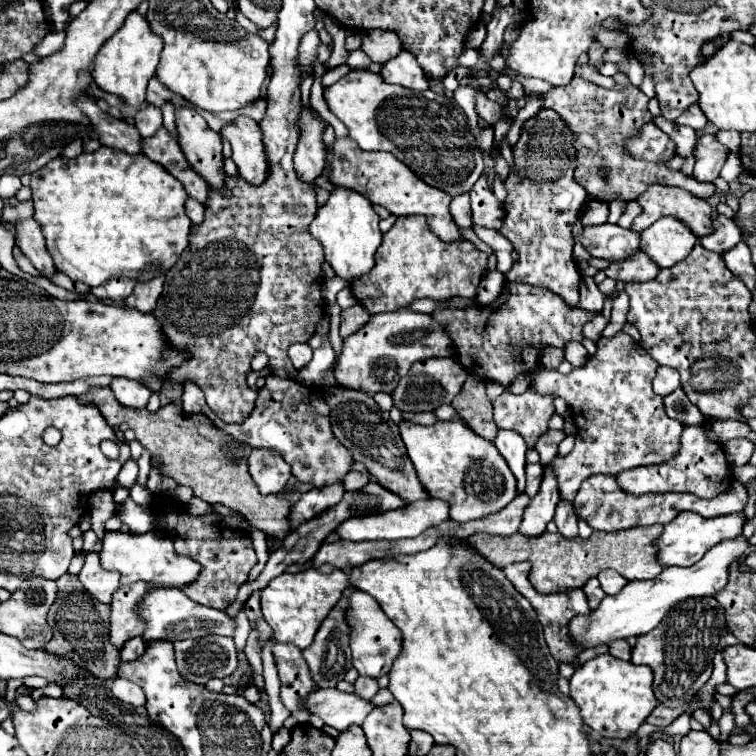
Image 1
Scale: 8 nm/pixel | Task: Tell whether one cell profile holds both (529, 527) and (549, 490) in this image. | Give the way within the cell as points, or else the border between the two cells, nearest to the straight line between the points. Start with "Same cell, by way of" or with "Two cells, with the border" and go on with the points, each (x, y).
Same cell, by way of (541, 510)

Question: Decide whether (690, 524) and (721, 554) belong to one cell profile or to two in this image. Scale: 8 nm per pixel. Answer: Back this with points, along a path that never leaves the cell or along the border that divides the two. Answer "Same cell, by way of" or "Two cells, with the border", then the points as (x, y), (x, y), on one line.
Two cells, with the border (665, 568), (671, 566), (690, 567), (690, 565), (702, 559), (712, 547), (722, 543), (722, 541), (734, 540), (743, 536)

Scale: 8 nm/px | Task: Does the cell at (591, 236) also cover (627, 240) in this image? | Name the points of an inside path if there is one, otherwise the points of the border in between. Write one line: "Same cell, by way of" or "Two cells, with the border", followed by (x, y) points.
Same cell, by way of (620, 231)

